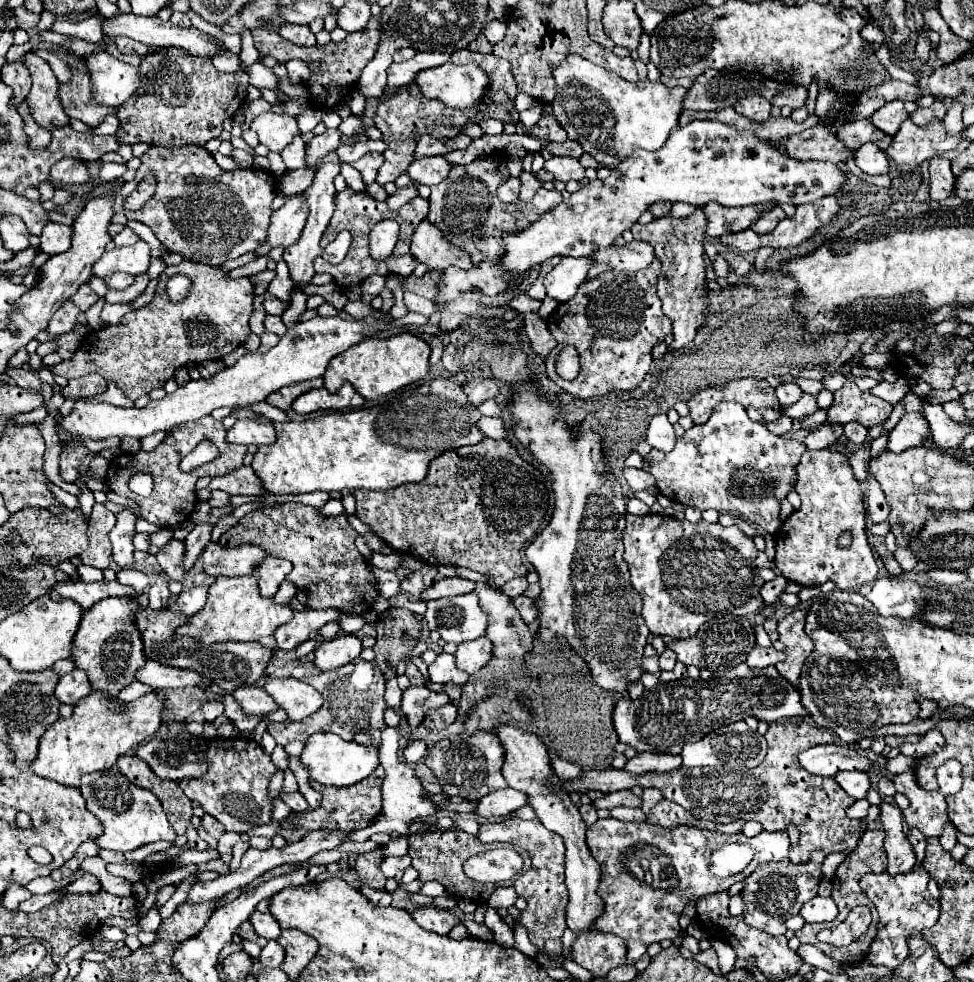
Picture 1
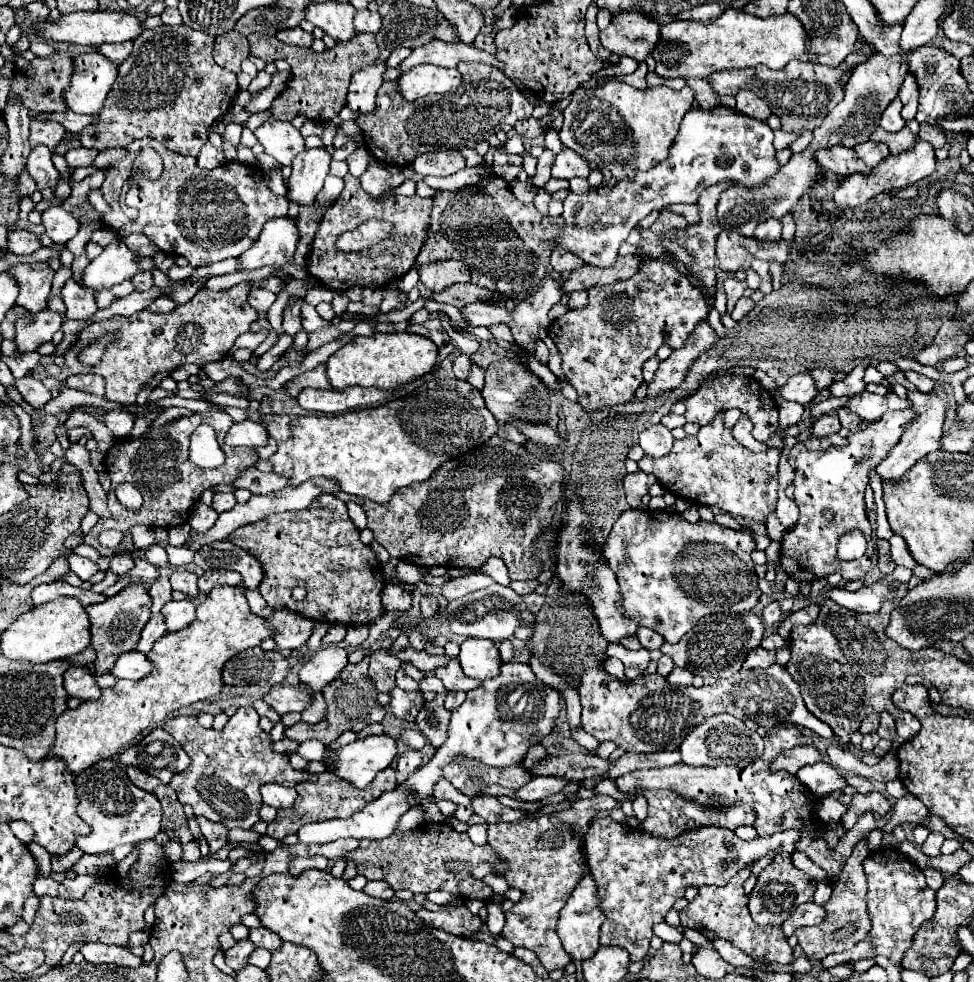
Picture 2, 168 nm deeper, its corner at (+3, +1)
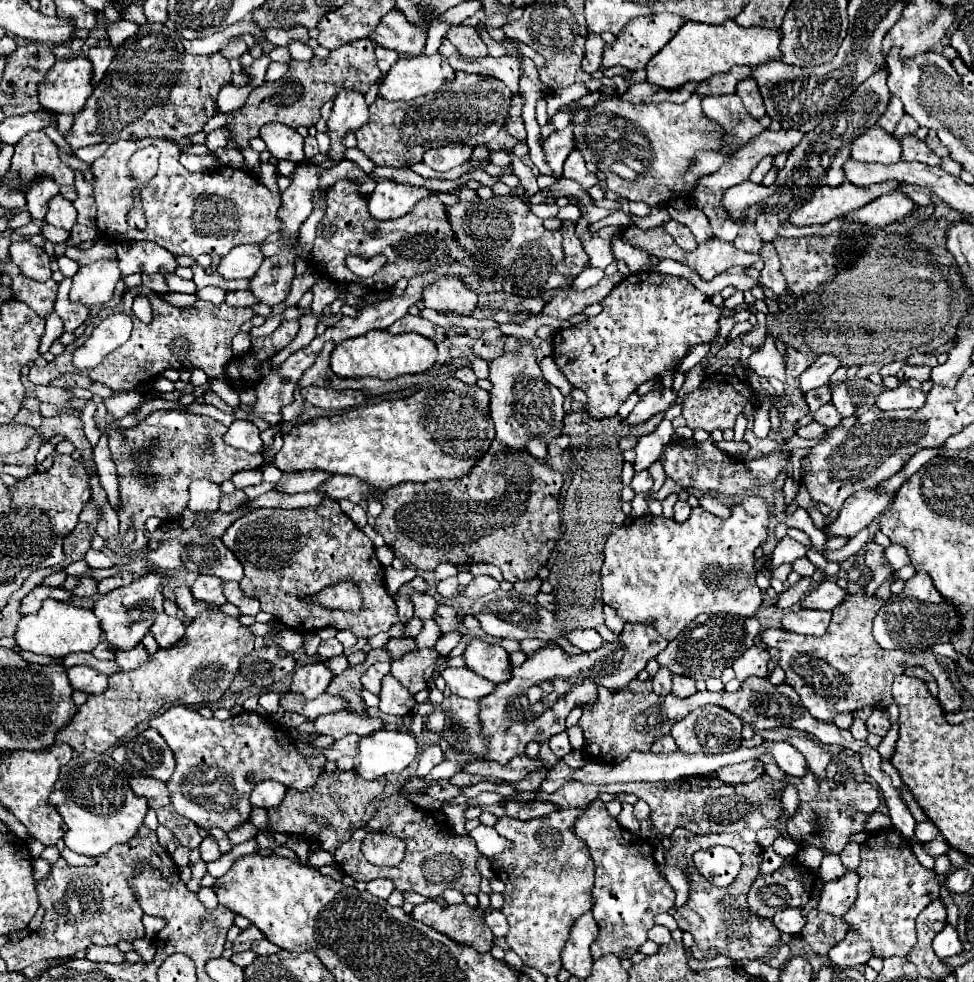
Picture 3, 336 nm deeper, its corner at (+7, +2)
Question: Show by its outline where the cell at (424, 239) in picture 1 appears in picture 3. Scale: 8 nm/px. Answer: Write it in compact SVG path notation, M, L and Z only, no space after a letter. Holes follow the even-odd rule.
M459 276L437 280L423 290L423 304L441 314L455 312L461 316L471 316L477 308L477 294L459 280Z

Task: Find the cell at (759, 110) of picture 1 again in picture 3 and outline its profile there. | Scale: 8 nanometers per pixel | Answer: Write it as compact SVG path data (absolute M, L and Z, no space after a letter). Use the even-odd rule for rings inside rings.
M747 78L743 82L737 84L737 94L741 96L747 112L753 116L753 118L761 118L765 116L765 106L763 106L763 100L759 96L759 88L755 84L753 78Z

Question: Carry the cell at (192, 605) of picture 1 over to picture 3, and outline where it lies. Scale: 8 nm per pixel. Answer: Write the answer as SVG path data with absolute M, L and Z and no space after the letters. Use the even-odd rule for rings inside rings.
M161 612L151 626L151 634L155 636L159 648L171 648L175 646L183 634L185 634L185 624L181 618L171 618L165 612Z

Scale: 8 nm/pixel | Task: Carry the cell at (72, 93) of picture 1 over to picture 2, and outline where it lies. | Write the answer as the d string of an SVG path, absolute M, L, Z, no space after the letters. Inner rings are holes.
M55 51L49 57L35 57L25 71L15 71L11 81L11 93L21 97L21 103L33 113L53 113L53 111L67 111L67 103L63 101L63 93L71 83L73 73L73 59L65 51Z

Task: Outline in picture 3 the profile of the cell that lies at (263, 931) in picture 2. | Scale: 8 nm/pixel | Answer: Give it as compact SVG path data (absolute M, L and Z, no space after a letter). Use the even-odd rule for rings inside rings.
M267 938L255 942L255 944L251 946L251 950L257 952L257 954L261 954L261 956L269 956L269 954L277 954L277 952L279 952L279 948L277 948L273 942L269 942Z

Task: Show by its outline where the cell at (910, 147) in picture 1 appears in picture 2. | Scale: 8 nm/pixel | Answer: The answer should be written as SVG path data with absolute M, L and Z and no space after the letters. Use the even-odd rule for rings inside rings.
M917 137L911 149L907 149L907 151L903 151L899 155L885 157L877 167L873 167L873 171L867 177L863 177L863 173L855 173L855 175L845 177L845 181L837 187L833 199L837 201L839 207L857 207L857 205L867 203L871 197L875 197L875 195L879 195L883 191L905 189L909 185L919 183L921 179L925 179L927 175L931 175L935 171L935 165L937 165L937 157L935 157L933 145L923 141L921 137Z

